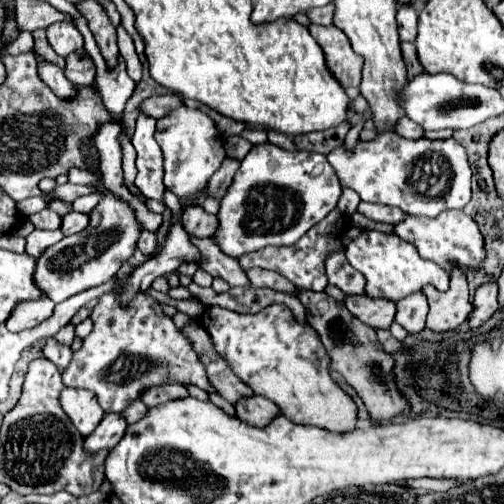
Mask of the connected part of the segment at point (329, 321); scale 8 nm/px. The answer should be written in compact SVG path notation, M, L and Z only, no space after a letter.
M297 289L297 297L307 309L307 323L319 333L327 355L331 357L331 369L341 373L343 379L357 391L369 415L373 417L373 423L385 423L391 417L399 415L405 409L407 401L395 387L395 377L391 371L393 357L381 349L375 331L365 323L359 323L359 319L355 319L355 315L351 315L343 303L337 303L323 291L315 293Z

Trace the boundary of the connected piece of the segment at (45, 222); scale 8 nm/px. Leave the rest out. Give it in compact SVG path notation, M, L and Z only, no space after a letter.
M43 209L37 215L31 215L28 218L37 229L56 230L61 227L61 217L51 209Z

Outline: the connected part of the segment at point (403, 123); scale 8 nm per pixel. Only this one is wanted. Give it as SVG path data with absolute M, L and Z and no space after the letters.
M407 117L399 119L399 123L395 123L393 131L399 133L399 135L403 135L403 137L407 137L407 139L419 139L419 137L423 137L423 129L415 121L411 121Z

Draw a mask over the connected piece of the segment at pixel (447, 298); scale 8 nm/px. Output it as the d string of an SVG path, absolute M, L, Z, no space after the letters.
M451 267L451 281L447 291L437 291L435 287L423 287L423 293L429 299L427 327L433 331L457 329L471 313L469 291L465 271L461 267Z

